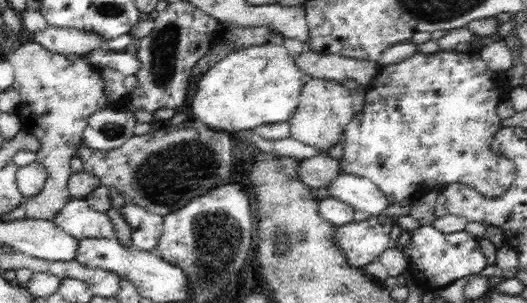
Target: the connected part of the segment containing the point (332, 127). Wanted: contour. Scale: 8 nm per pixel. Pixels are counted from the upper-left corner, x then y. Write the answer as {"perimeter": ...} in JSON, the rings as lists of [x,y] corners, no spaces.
{"perimeter":[[[319,77],[307,78],[301,88],[296,113],[290,118],[290,136],[302,144],[316,148],[319,153],[326,153],[342,140],[344,126],[355,118],[352,105],[351,89],[346,89],[339,81],[324,80]]]}

